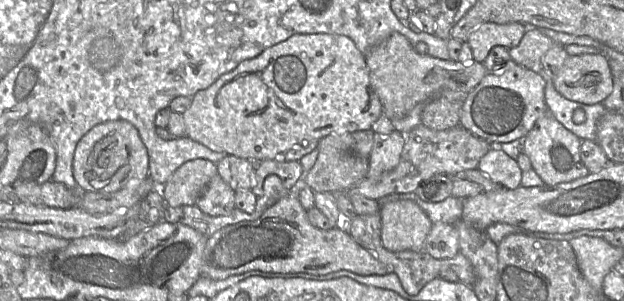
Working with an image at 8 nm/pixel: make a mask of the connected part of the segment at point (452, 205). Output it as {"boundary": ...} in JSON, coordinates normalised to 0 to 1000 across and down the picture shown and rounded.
{"boundary":[[[665,638],[641,651],[628,651],[622,661],[631,658],[655,661],[663,668],[681,704],[694,744],[710,741],[728,748],[739,731],[740,721],[742,661],[729,658],[726,651],[721,651],[704,674],[681,671],[670,658]]]}

